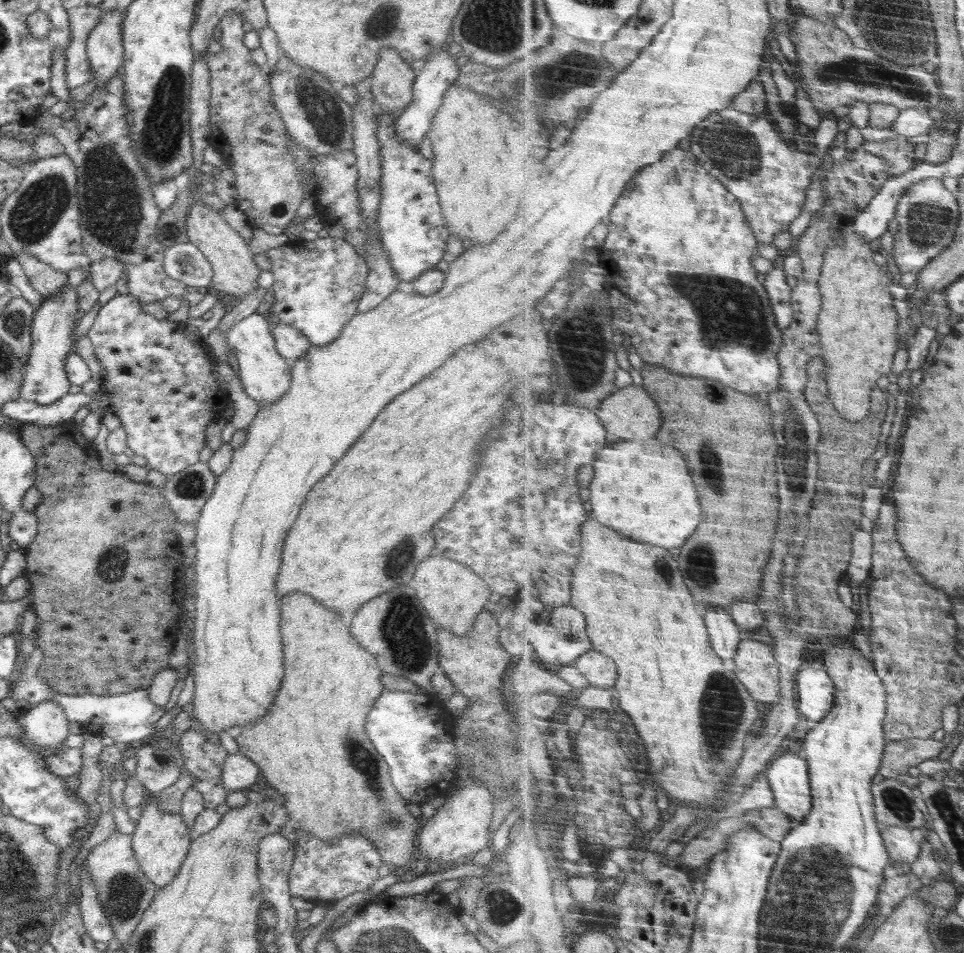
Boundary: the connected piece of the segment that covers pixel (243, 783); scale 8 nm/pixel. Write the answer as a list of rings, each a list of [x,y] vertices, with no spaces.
[[[227,753],[221,775],[224,788],[228,791],[243,792],[262,776],[256,764],[242,753]]]

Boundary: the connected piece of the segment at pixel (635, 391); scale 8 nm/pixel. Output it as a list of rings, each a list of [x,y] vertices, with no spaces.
[[[628,385],[617,390],[598,409],[598,414],[608,433],[614,433],[620,439],[654,439],[663,428],[662,410],[656,400],[650,396],[645,385]]]

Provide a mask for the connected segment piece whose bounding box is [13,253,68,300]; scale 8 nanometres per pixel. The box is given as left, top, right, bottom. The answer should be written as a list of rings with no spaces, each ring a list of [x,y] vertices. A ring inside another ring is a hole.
[[[20,253],[13,257],[22,265],[29,278],[30,286],[41,294],[43,300],[59,293],[68,285],[67,273],[54,270],[35,256]]]

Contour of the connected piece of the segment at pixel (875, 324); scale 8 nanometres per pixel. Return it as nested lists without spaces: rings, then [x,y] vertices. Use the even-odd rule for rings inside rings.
[[[855,225],[844,228],[842,241],[833,241],[825,252],[825,265],[821,276],[821,288],[824,295],[824,312],[820,316],[820,336],[824,340],[826,354],[832,372],[830,372],[830,396],[838,411],[846,420],[859,423],[866,419],[872,409],[872,394],[882,376],[888,376],[894,366],[894,358],[901,348],[902,318],[895,307],[895,299],[890,292],[892,277],[886,268],[878,266],[874,260],[874,248],[856,230]]]

